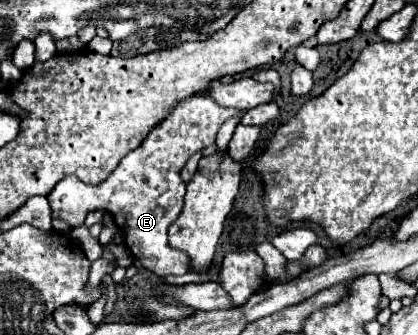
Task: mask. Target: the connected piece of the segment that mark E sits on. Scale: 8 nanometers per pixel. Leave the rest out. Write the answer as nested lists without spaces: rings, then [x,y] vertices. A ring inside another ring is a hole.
[[[197,94],[197,96],[191,96],[187,98],[185,102],[181,102],[173,114],[169,118],[165,118],[165,122],[161,122],[147,138],[145,142],[135,148],[133,152],[129,152],[121,162],[119,166],[113,170],[113,174],[97,184],[97,186],[91,186],[91,184],[85,184],[81,182],[79,178],[75,176],[67,176],[63,178],[53,190],[51,194],[47,196],[49,200],[49,206],[53,210],[53,218],[61,218],[65,220],[67,224],[71,224],[71,228],[83,224],[87,212],[91,210],[107,210],[111,216],[113,216],[113,222],[117,224],[117,228],[125,234],[125,246],[129,248],[129,252],[147,268],[151,270],[153,274],[157,276],[181,276],[181,274],[187,274],[189,272],[189,254],[185,254],[183,250],[177,250],[177,248],[171,248],[169,242],[167,242],[167,228],[171,226],[171,222],[179,216],[181,208],[183,208],[183,196],[185,196],[185,182],[181,180],[181,168],[185,166],[185,162],[199,150],[203,150],[205,146],[213,144],[215,142],[215,134],[217,130],[221,128],[221,124],[235,116],[237,112],[233,112],[233,108],[219,108],[217,102],[213,102],[213,98],[209,98],[209,94]]]

